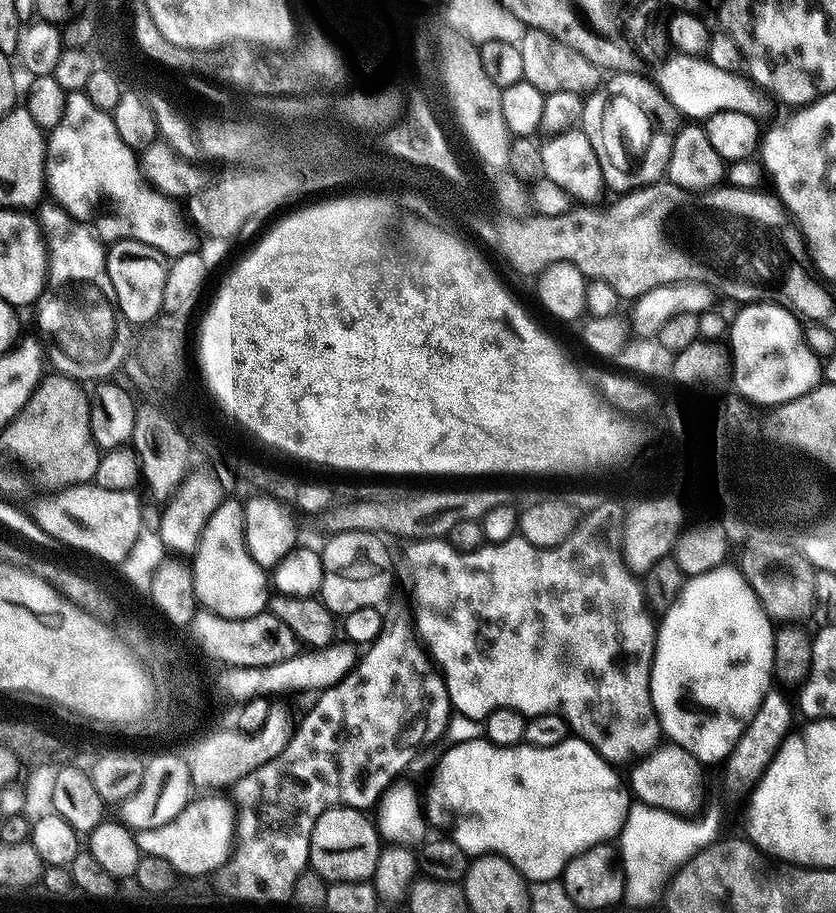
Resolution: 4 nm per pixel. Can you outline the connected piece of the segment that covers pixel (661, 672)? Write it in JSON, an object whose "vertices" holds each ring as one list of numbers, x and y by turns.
{"vertices":[[721,566,703,572,697,576,685,579,680,593,667,605,668,613,664,616,664,621,659,621,656,634,656,653,652,659,652,677,650,678,650,690,652,691,652,701,656,716,660,720,660,731,671,743,682,746,694,758,698,758,701,764,711,766,719,765,727,760,729,754,734,750,742,730,746,730,748,721,754,718,758,706,762,706,762,700,773,687,774,677,772,674,772,663,774,662,774,624,764,611,760,600,756,597,754,590,748,584,746,578,740,572,739,567]]}

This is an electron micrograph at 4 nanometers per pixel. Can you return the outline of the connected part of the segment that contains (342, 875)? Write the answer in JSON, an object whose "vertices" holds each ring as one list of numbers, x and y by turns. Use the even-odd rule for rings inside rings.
{"vertices":[[331,808,314,822,308,864,323,880,338,883,371,881,379,864,382,841,375,823,359,808]]}

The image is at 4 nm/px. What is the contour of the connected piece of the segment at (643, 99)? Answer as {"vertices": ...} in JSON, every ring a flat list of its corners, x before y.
{"vertices":[[620,70,603,81,595,92,584,100,584,109,580,111,579,127,583,128,586,138,590,138,590,146,594,146,594,154,598,154,598,166,602,170,605,189,613,193,632,192,635,188,644,188,665,179,670,150,674,146,676,133,682,127,682,117,675,106,666,98,659,83,647,80,644,76,635,76,635,71]]}

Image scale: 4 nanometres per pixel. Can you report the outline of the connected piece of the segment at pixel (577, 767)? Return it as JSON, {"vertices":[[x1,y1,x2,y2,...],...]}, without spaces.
{"vertices":[[481,738,474,741,462,742,461,744,453,744,448,750,449,752,440,760,440,773,436,776,437,789,430,789,428,796,432,800,438,799,440,796,445,810,452,815,452,832,450,832,450,838,455,844,462,846,462,850,467,852,469,857,504,856,524,875,524,879,529,882,555,880,563,877,564,867,578,854,582,854,587,848,593,848,599,844,615,841,624,828,630,807,630,792,626,787,625,777,623,780,616,773,619,771,613,765,609,764,607,760,603,760,585,740,569,738,558,742,558,746,535,748,533,744,525,744,523,742,515,744,512,747,504,747,502,745,492,744,487,738]]}

